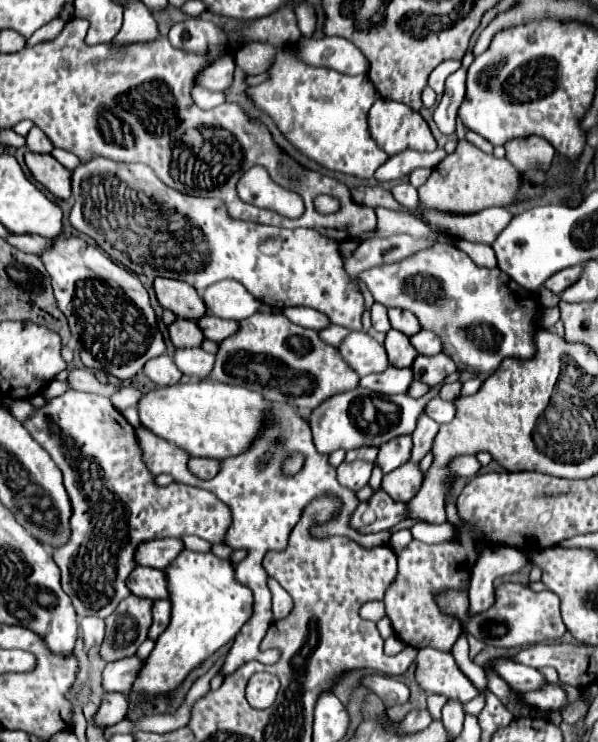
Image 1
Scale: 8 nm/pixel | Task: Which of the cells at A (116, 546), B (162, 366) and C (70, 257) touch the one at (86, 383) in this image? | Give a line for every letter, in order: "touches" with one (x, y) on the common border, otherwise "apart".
A: touches (83, 392)
B: apart
C: touches (88, 369)

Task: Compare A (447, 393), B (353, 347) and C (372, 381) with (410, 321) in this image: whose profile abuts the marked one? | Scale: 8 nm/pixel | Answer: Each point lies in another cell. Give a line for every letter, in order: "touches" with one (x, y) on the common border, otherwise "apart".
A: apart
B: apart
C: apart

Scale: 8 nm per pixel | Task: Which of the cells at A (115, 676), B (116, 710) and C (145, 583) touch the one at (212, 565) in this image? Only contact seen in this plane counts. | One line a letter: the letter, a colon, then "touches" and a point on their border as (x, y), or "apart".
A: touches (136, 677)
B: touches (129, 701)
C: touches (167, 584)

